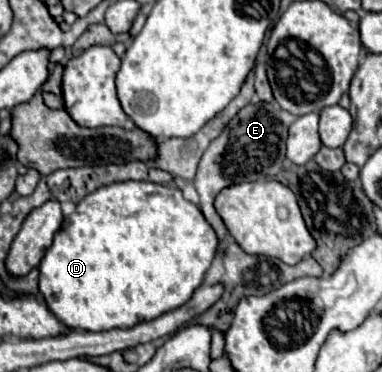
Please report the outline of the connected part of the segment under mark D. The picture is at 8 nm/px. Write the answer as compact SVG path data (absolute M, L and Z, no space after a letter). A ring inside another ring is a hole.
M124 181L124 183L112 183L96 189L94 193L86 195L74 209L72 215L64 219L64 225L54 235L54 243L46 251L44 259L40 261L40 293L48 305L48 309L70 329L84 329L84 331L106 331L106 329L124 329L134 327L136 323L152 321L168 311L174 311L188 303L188 299L194 295L194 291L204 283L204 275L218 251L218 235L212 229L212 225L202 215L200 207L190 203L182 191L176 185L158 185L150 181Z

